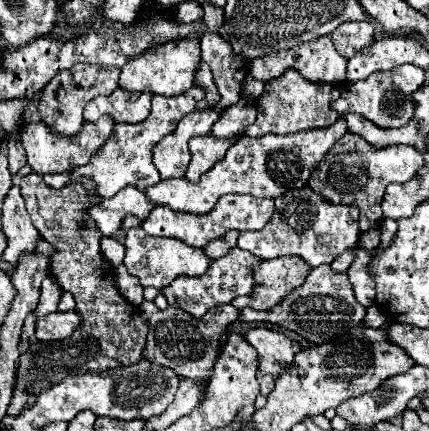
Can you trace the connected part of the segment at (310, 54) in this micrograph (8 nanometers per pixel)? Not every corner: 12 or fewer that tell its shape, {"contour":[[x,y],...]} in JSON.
{"contour":[[329,36],[255,58],[271,80],[295,68],[311,82],[345,82],[347,60]]}

